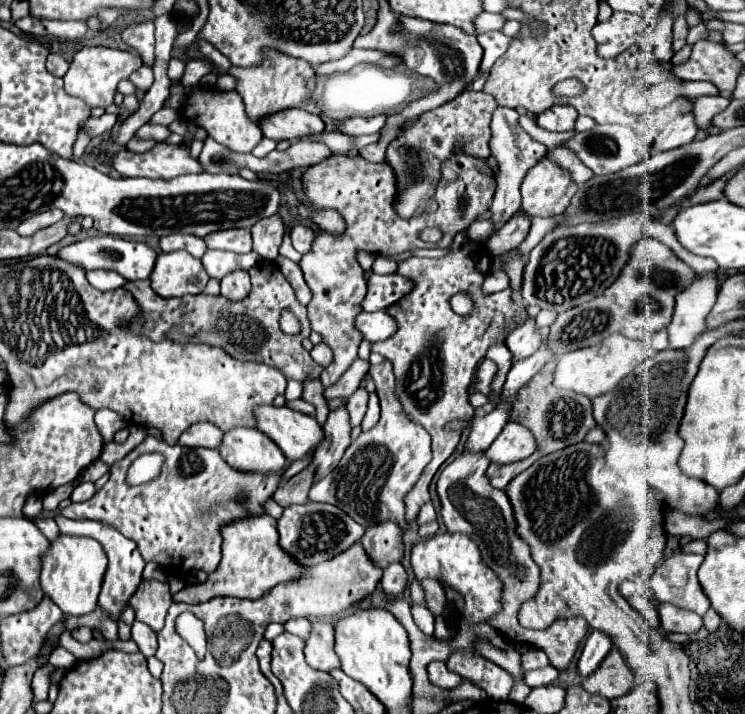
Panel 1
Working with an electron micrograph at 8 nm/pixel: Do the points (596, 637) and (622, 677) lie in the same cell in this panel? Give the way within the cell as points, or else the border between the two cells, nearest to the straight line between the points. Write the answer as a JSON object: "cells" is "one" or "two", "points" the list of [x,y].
{"cells":"two","points":[[582,678],[588,678],[589,675],[592,675],[600,667],[601,661],[603,661],[603,659],[609,654],[609,651],[613,647]]}

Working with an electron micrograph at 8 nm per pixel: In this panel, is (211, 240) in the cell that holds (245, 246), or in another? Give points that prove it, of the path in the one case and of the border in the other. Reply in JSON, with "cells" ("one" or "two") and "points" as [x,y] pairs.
{"cells":"one","points":[[229,246]]}

